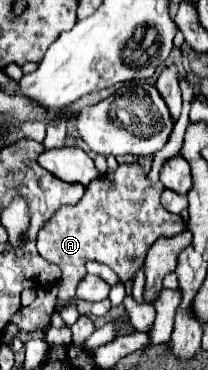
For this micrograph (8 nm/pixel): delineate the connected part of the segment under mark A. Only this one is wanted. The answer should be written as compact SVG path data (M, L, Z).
M121 164L113 174L107 172L99 178L95 178L86 187L79 204L59 208L45 222L45 226L39 230L39 236L37 236L37 250L45 260L57 264L63 272L61 282L59 282L59 304L61 306L73 298L77 284L85 276L85 262L87 260L97 260L101 264L107 264L123 282L131 282L135 278L135 274L139 272L139 268L143 266L147 250L153 246L155 240L171 238L171 236L187 230L185 220L181 216L169 214L167 210L161 208L160 196L164 188L161 182L153 184L139 164Z

